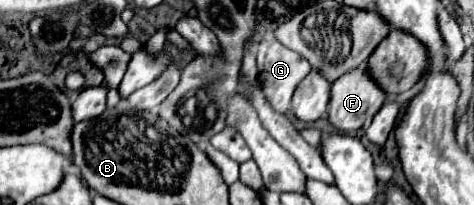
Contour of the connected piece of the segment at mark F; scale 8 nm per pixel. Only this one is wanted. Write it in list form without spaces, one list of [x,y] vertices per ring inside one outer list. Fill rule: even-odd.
[[[361,65],[333,83],[329,121],[341,131],[361,129],[365,121],[381,109],[385,97],[385,91],[365,75],[365,65]]]

